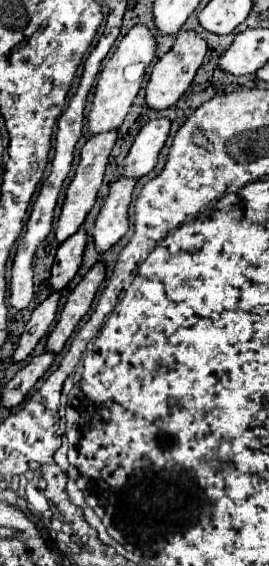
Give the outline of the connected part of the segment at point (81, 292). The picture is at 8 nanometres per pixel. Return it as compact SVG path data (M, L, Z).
M102 261L92 265L92 269L82 277L82 281L70 293L58 323L56 323L54 331L48 337L48 343L46 343L48 351L54 351L54 353L62 351L64 343L68 341L68 337L72 335L72 331L76 329L80 319L90 311L92 301L96 297L96 291L102 285L104 277L106 277L106 265Z

